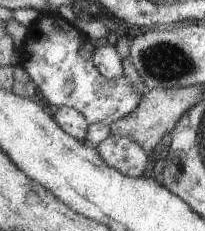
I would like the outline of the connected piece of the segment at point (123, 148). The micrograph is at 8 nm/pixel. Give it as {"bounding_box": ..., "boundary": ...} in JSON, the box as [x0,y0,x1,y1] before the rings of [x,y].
{"bounding_box":[97,134,151,179],"boundary":[[[112,134],[97,147],[99,154],[108,165],[136,179],[145,176],[145,170],[149,168],[151,162],[150,153],[135,140]]]}

